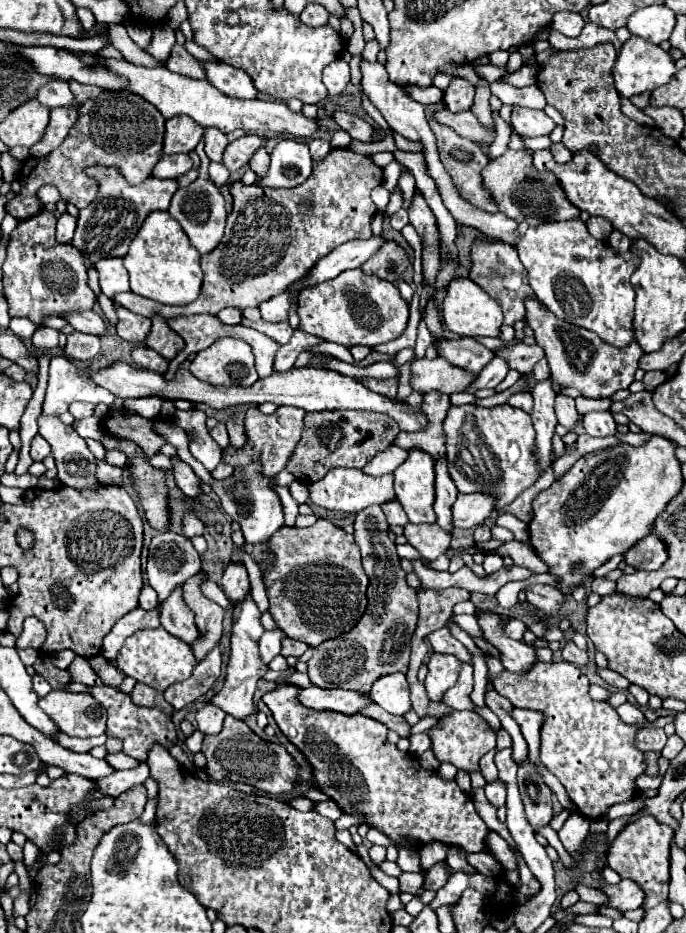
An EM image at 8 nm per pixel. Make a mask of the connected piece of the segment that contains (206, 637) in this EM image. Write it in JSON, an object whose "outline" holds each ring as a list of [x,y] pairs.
{"outline":[[[200,571],[192,579],[188,579],[188,583],[184,583],[184,601],[190,607],[190,611],[196,615],[196,627],[200,631],[200,637],[192,645],[196,661],[202,661],[214,647],[220,645],[222,617],[224,617],[224,609],[202,595],[200,581],[204,579],[206,573]]]}

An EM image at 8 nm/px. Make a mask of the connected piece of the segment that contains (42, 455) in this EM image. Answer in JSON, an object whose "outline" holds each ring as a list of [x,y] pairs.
{"outline":[[[36,435],[36,437],[32,439],[30,455],[32,455],[34,461],[44,461],[44,459],[50,455],[50,445],[48,445],[48,441],[44,441],[40,435]]]}

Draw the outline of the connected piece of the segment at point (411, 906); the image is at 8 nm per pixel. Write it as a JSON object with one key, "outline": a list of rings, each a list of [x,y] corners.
{"outline":[[[422,886],[418,890],[417,894],[413,896],[413,899],[408,904],[405,905],[405,910],[413,917],[416,917],[425,906],[420,900],[420,895],[423,891],[424,888]]]}

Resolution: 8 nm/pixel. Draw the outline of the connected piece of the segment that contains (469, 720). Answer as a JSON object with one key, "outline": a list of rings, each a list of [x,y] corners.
{"outline":[[[452,711],[440,721],[438,727],[430,729],[432,751],[440,763],[452,763],[456,769],[474,773],[480,769],[480,757],[496,747],[496,731],[490,729],[488,721],[474,711]]]}

